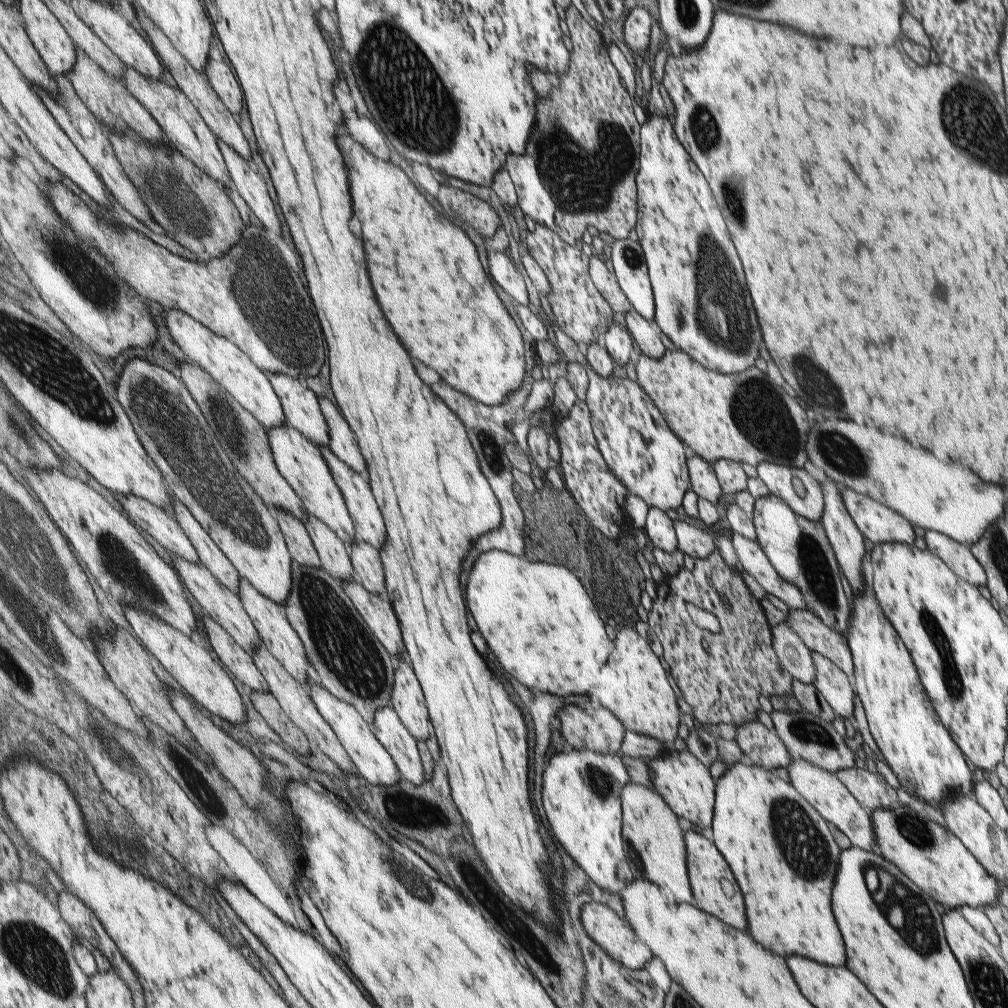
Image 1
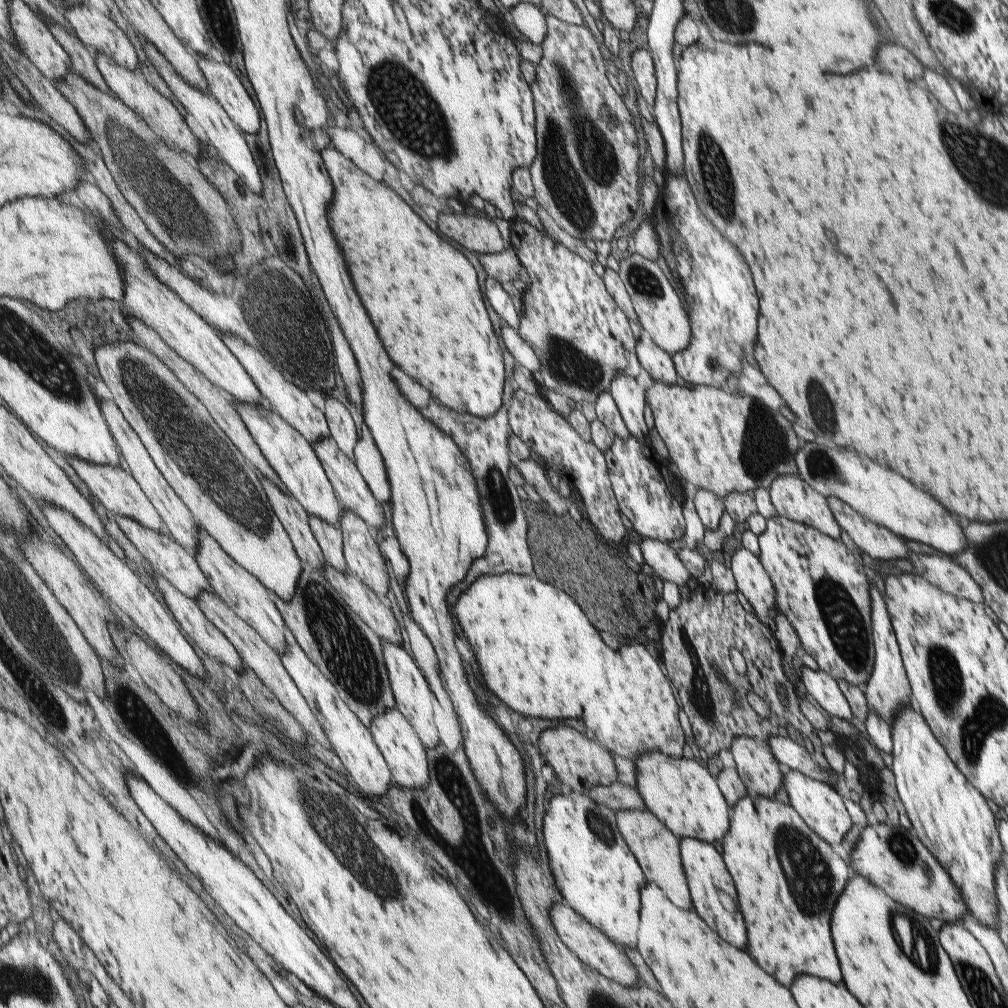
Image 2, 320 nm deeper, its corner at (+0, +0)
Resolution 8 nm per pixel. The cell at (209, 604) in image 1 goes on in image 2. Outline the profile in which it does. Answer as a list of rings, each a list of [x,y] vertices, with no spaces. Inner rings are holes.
[[[114,514],[114,516],[120,530],[149,562],[151,567],[166,576],[167,580],[170,580],[178,589],[181,589],[189,598],[197,598],[201,596],[203,591],[215,593],[210,581],[207,580],[207,576],[200,567],[197,557],[193,558],[192,555],[189,555],[185,546],[179,544],[179,541],[176,541],[168,533],[150,529],[127,515]]]

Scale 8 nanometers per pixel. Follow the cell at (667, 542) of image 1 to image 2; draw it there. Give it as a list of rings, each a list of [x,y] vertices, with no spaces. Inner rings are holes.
[[[642,539],[638,546],[645,564],[653,569],[654,576],[661,581],[673,582],[675,586],[683,587],[691,577],[668,543]]]

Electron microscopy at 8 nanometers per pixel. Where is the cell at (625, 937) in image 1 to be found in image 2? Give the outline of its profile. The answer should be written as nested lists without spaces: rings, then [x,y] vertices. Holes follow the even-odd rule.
[[[557,899],[550,906],[548,917],[556,936],[566,946],[566,949],[573,953],[583,964],[586,964],[596,973],[602,974],[607,980],[616,982],[621,986],[631,987],[635,985],[638,974],[622,949],[618,948],[604,934],[601,934],[598,929],[593,928],[591,923],[583,920],[580,915],[575,914],[569,908],[569,905]]]

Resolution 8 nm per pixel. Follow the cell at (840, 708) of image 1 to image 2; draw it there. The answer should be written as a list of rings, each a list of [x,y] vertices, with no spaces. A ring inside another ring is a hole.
[[[802,666],[799,678],[806,693],[817,702],[818,707],[830,717],[837,717],[851,722],[851,711],[837,683],[825,672],[818,672]]]

